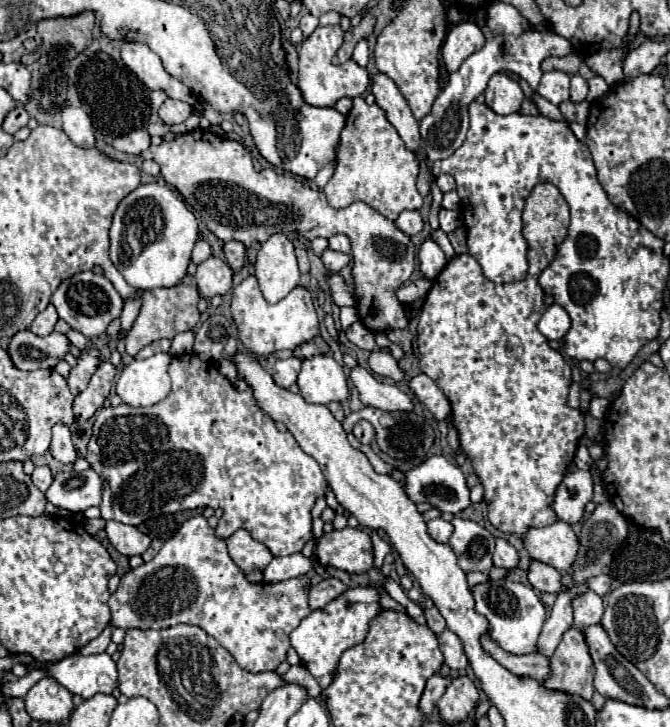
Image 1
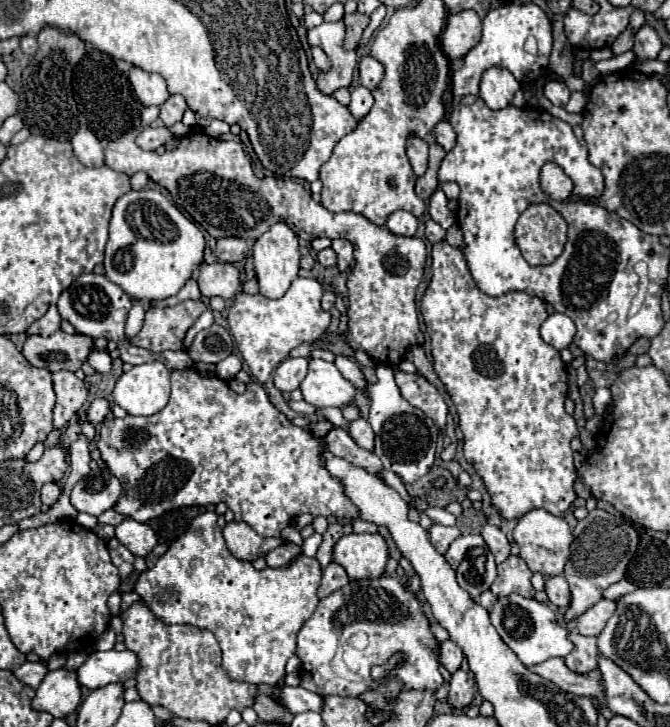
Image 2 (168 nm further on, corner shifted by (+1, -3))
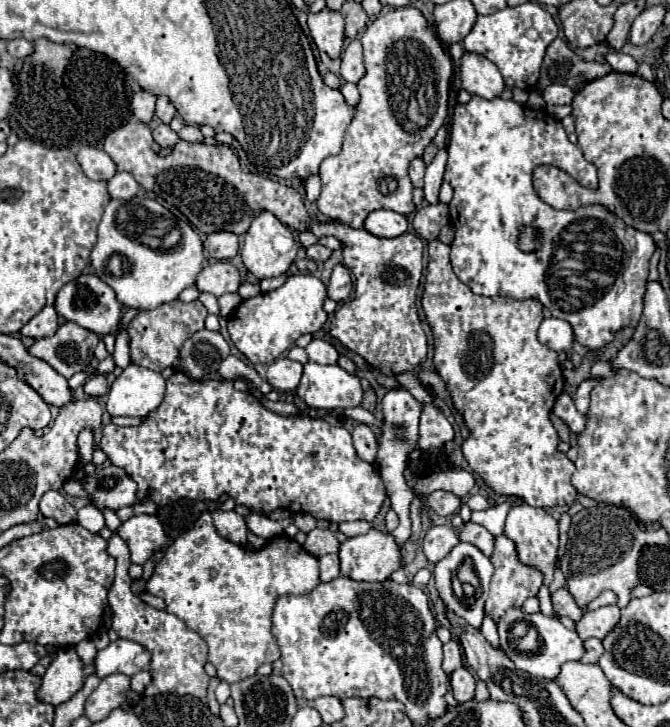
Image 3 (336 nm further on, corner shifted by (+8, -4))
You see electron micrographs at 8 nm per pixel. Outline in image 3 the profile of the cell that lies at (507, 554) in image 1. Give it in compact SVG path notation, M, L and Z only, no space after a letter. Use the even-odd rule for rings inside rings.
M471 521L465 523L463 529L461 529L461 533L459 533L459 539L475 545L487 557L493 553L493 541L495 541L495 537L483 525L477 525L477 523L471 523Z

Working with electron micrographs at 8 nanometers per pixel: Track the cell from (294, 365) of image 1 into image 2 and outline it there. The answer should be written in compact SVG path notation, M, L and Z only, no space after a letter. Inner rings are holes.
M286 358L274 372L274 386L280 392L292 392L300 386L308 372L306 358Z

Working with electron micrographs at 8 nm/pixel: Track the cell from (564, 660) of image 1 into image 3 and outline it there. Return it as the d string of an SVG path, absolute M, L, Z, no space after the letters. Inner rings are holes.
M587 639L585 641L587 645L587 653L583 655L583 663L597 663L599 657L603 655L603 641L601 639Z

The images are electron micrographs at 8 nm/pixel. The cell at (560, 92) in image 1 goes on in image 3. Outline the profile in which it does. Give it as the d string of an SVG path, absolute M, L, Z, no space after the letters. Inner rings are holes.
M549 85L543 91L543 99L547 105L571 105L573 95L573 89L569 89L567 85Z

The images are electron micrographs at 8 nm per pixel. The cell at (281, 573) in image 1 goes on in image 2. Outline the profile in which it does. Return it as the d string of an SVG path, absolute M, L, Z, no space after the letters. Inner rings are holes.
M284 542L280 544L276 550L266 554L266 564L270 568L288 568L296 562L296 558L302 554L302 548L298 544L292 542Z

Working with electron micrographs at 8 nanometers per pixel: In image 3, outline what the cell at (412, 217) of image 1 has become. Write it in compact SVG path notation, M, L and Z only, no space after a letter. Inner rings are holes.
M379 209L367 215L363 229L377 237L399 237L407 231L407 217L395 211Z

